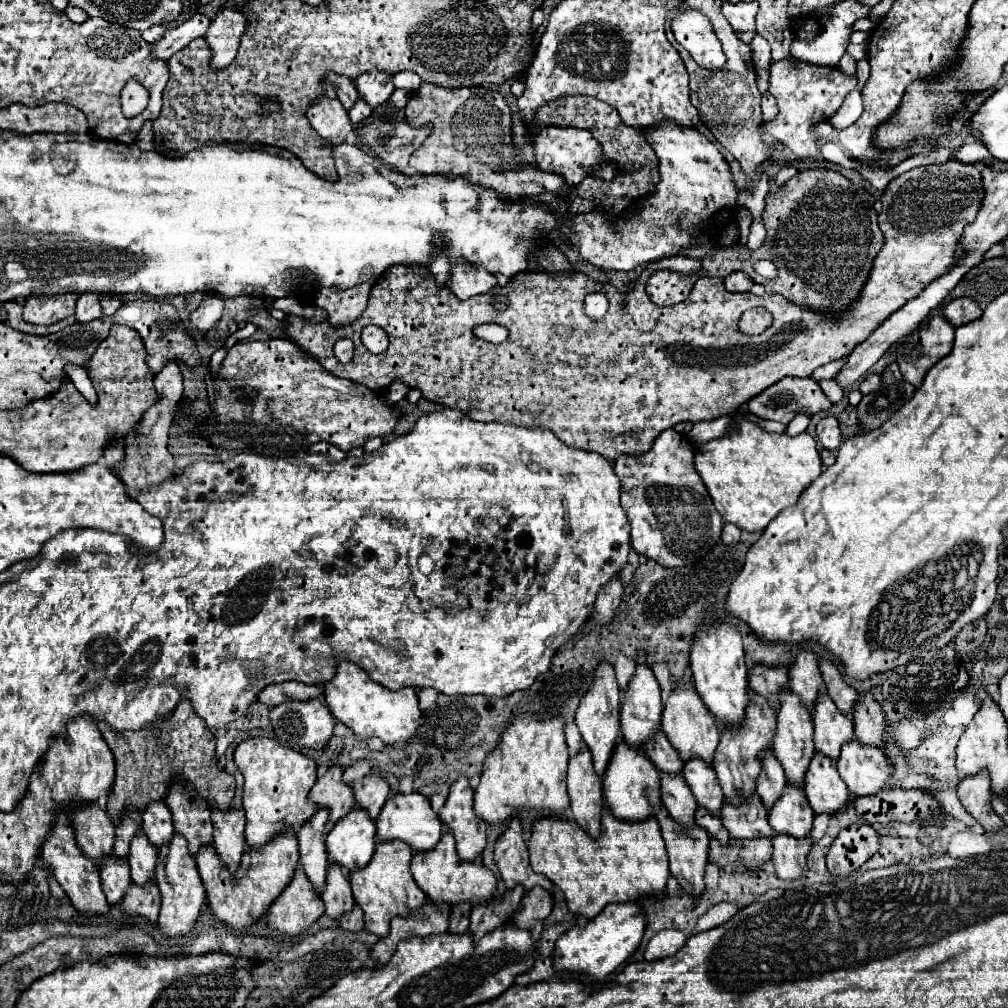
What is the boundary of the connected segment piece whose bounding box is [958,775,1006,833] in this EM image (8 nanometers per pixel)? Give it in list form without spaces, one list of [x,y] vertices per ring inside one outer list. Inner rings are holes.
[[[988,775],[964,777],[958,785],[958,797],[964,809],[984,827],[984,831],[994,833],[1006,827],[992,809],[992,789]]]

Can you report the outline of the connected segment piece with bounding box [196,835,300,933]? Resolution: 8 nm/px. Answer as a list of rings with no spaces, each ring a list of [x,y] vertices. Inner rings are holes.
[[[282,835],[282,839],[274,839],[270,847],[262,847],[262,851],[248,851],[242,857],[238,875],[230,875],[222,863],[218,863],[218,855],[214,855],[214,847],[210,851],[202,851],[196,855],[196,865],[206,889],[208,909],[210,913],[226,923],[230,929],[240,929],[242,933],[254,925],[274,903],[274,899],[284,891],[284,887],[292,881],[294,871],[298,867],[298,841],[296,835]]]

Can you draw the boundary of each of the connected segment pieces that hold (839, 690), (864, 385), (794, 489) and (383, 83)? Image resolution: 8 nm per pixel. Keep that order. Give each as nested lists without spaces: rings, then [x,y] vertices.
[[[826,659],[820,661],[820,671],[826,683],[826,693],[830,695],[830,699],[836,703],[838,711],[844,715],[854,715],[854,705],[858,701],[858,693],[844,683],[842,673]]]
[[[876,375],[864,377],[864,381],[860,383],[860,393],[862,393],[862,395],[872,393],[872,391],[876,391],[876,389],[880,387],[880,383],[882,383],[882,379],[880,379],[880,377],[876,377]]]
[[[738,419],[738,421],[742,421],[734,431],[730,431],[726,437],[722,437],[722,439],[712,439],[712,441],[708,441],[698,453],[696,453],[696,457],[694,457],[694,467],[696,467],[696,471],[700,473],[700,477],[702,477],[702,481],[704,481],[704,485],[708,487],[708,493],[710,493],[710,497],[712,497],[712,501],[714,501],[714,507],[718,509],[718,513],[722,515],[722,519],[724,519],[724,523],[734,523],[736,527],[740,527],[742,531],[764,531],[766,529],[766,525],[782,511],[782,509],[786,509],[786,507],[794,507],[796,503],[798,503],[798,499],[800,499],[800,495],[804,493],[804,489],[822,473],[822,461],[820,461],[820,453],[818,453],[818,447],[816,447],[816,441],[808,435],[808,433],[800,433],[800,435],[794,435],[794,437],[788,437],[788,435],[780,435],[780,433],[766,433],[766,431],[762,431],[756,423],[752,423],[752,421],[746,421],[746,419]]]
[[[370,71],[370,73],[358,75],[354,79],[354,87],[356,87],[360,99],[364,103],[368,103],[372,109],[378,107],[382,101],[386,101],[394,91],[392,75],[382,73],[382,71]]]

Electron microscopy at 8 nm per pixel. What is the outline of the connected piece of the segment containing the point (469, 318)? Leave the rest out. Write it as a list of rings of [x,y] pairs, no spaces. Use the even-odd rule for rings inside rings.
[[[956,159],[914,167],[890,181],[882,195],[882,213],[878,215],[886,243],[874,259],[870,279],[866,281],[866,291],[862,291],[858,307],[854,307],[850,315],[836,315],[834,321],[818,319],[818,313],[792,305],[782,295],[756,297],[752,293],[730,293],[724,289],[724,281],[720,277],[700,273],[690,295],[682,303],[674,307],[658,307],[646,293],[646,281],[654,273],[654,263],[646,265],[634,287],[626,293],[620,293],[612,283],[600,285],[584,273],[548,275],[526,271],[512,277],[504,289],[494,287],[490,293],[470,297],[466,301],[450,295],[448,287],[438,287],[430,269],[422,265],[396,265],[378,279],[376,287],[370,291],[366,311],[354,325],[336,329],[326,321],[308,323],[306,319],[290,315],[286,317],[290,323],[288,335],[296,341],[296,345],[316,357],[332,375],[358,381],[372,391],[386,389],[394,381],[404,381],[408,387],[418,387],[424,399],[460,409],[476,421],[544,427],[574,449],[596,451],[614,461],[622,453],[640,455],[642,451],[648,451],[650,443],[664,429],[674,427],[680,421],[698,423],[730,415],[782,377],[810,377],[816,367],[846,357],[850,347],[866,339],[866,335],[874,331],[882,319],[898,311],[906,301],[918,297],[934,279],[946,275],[960,261],[956,257],[960,237],[964,227],[976,219],[984,195],[986,191],[982,187],[978,167]],[[594,291],[602,291],[610,301],[610,309],[602,321],[590,321],[582,311],[584,297]],[[498,295],[508,299],[508,307],[504,311],[498,311],[494,305]],[[752,307],[764,307],[774,315],[772,327],[758,337],[748,337],[738,331],[740,315]],[[490,321],[504,325],[510,331],[510,337],[504,343],[486,343],[474,335],[476,325]],[[364,325],[378,325],[388,333],[390,347],[384,353],[374,355],[364,347],[360,339]],[[342,337],[350,337],[356,349],[354,359],[346,365],[342,365],[332,351],[334,343]]]

